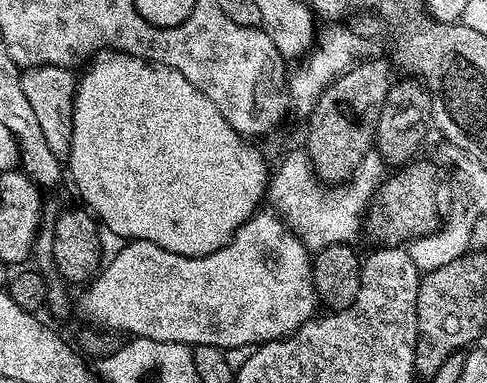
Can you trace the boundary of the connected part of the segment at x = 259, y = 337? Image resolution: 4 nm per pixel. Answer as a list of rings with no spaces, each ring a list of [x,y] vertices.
[[[260,209],[235,230],[221,249],[208,255],[178,255],[144,239],[127,242],[121,253],[86,284],[79,307],[86,321],[112,333],[128,331],[128,336],[166,343],[185,343],[224,349],[254,348],[256,345],[286,340],[298,327],[316,318],[319,295],[311,272],[312,252],[271,209]]]

